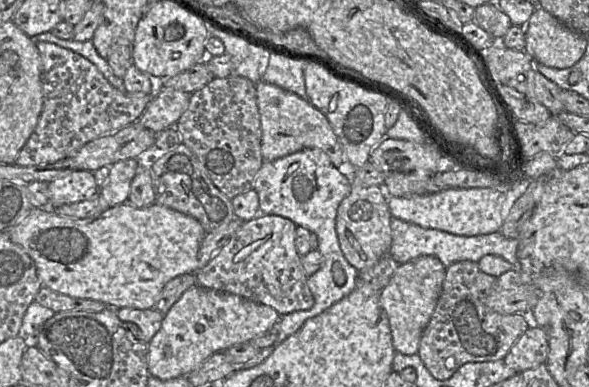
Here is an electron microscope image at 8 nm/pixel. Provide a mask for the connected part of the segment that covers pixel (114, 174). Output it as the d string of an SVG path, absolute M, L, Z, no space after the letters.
M140 158L126 159L113 164L108 180L99 190L108 208L128 202L133 178L142 162Z

